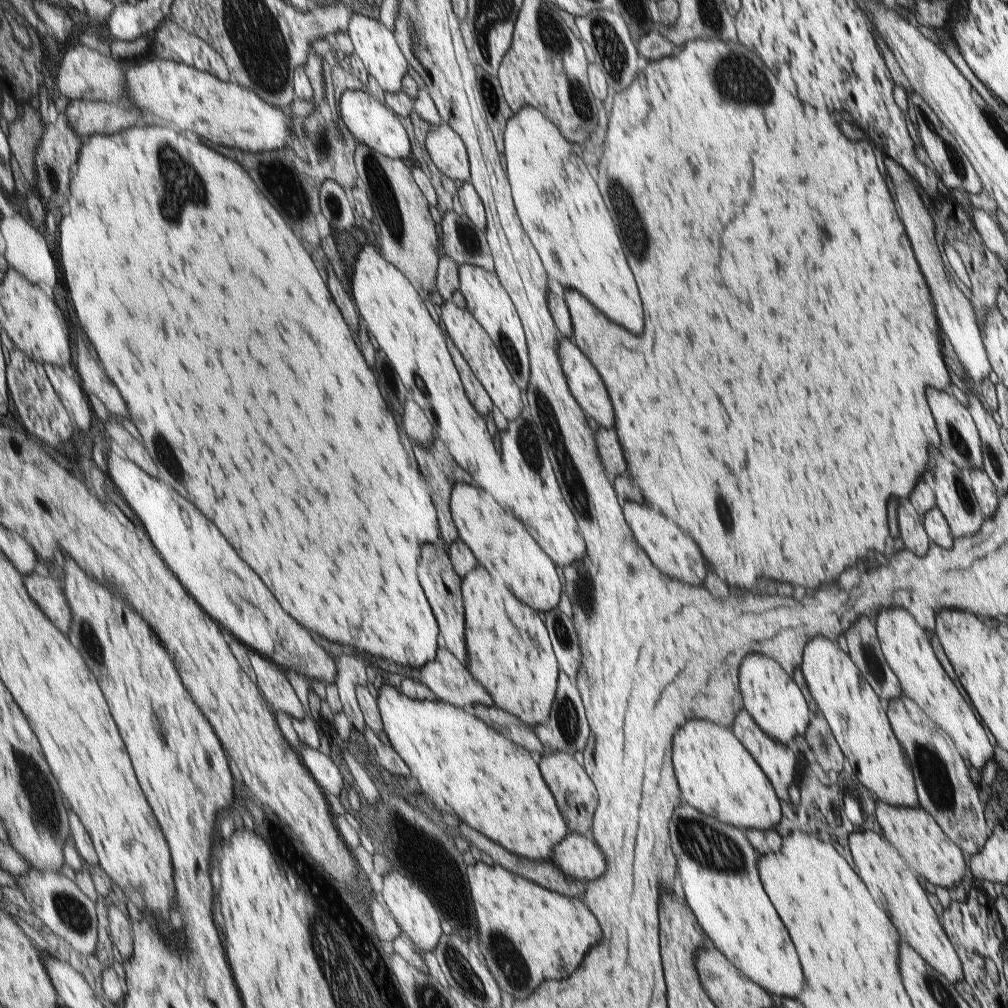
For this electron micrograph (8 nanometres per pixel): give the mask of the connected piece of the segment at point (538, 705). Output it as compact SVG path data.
M476 565L462 580L462 596L466 596L466 636L470 642L468 672L492 697L494 705L516 716L524 724L535 727L548 724L556 688L558 662L544 622L520 601L501 581Z

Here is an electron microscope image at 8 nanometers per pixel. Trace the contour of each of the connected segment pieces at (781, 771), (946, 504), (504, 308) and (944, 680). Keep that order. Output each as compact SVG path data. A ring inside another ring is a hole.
M745 708L738 712L731 730L762 768L778 798L790 803L788 788L793 784L796 774L795 753L786 744L776 742L768 734L764 734Z
M942 456L930 460L930 472L934 479L934 494L938 510L946 518L952 534L964 536L980 530L984 522L978 503L956 478L956 466Z
M463 264L458 267L458 274L459 290L466 300L470 314L489 333L494 346L502 355L502 360L509 367L510 374L514 377L518 388L522 392L528 390L528 383L530 382L528 341L518 311L507 290L502 286L497 273L488 272L484 268L480 268L480 266Z
M902 607L881 609L874 623L883 655L900 681L903 695L921 705L947 736L950 736L957 751L961 752L976 770L982 770L985 767L984 764L990 762L994 754L992 742L982 722L976 718L974 710L958 692L944 667L940 666L940 661L930 646L928 634L922 630L923 626L913 613Z

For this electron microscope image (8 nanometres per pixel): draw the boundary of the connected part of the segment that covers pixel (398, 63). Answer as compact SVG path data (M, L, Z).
M354 13L351 18L349 34L353 40L354 50L363 62L368 74L374 76L385 92L396 94L402 91L402 78L412 73L393 31L388 30L382 22Z

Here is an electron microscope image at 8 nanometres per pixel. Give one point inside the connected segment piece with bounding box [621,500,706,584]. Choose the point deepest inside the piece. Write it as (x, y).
(674, 551)

